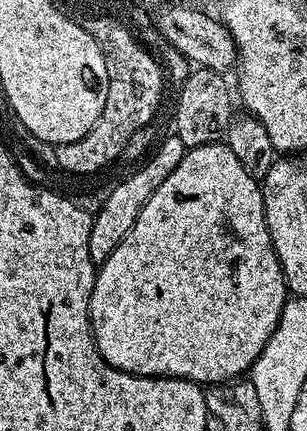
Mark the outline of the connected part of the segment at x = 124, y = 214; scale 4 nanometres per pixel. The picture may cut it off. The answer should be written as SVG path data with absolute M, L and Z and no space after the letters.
M180 138L172 139L163 144L163 150L160 150L160 154L156 155L156 159L153 159L152 163L145 166L145 170L133 169L129 173L129 178L122 179L105 196L100 211L92 214L90 260L98 268L107 260L110 252L114 252L114 248L118 248L118 244L122 244L122 240L126 240L126 232L130 232L130 228L134 228L134 220L138 220L138 212L142 212L142 208L146 208L146 200L150 200L150 196L154 196L158 184L162 184L162 180L166 180L166 176L170 176L170 172L174 172L174 168L178 168L178 164L182 164L182 156L186 149L182 140Z

